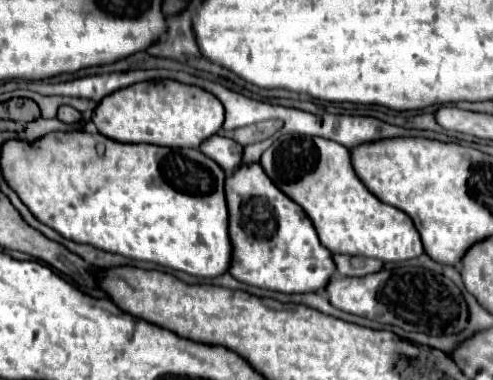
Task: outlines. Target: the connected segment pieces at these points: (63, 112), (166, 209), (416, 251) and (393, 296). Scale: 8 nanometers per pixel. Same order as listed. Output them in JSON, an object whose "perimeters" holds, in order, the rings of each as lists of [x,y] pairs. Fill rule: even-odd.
{"perimeters":[[[[60,106],[58,120],[66,122],[66,124],[80,124],[82,122],[82,114],[72,106]]],[[[52,132],[36,142],[22,142],[22,140],[10,140],[6,146],[2,146],[2,170],[6,174],[6,180],[10,186],[14,186],[14,192],[22,198],[22,202],[32,210],[32,214],[58,234],[62,234],[68,240],[90,244],[98,250],[120,254],[132,260],[144,260],[154,262],[172,270],[182,270],[186,274],[198,276],[198,278],[216,278],[230,270],[232,264],[232,242],[228,234],[228,206],[226,206],[226,194],[224,194],[224,170],[210,160],[200,150],[166,150],[162,146],[130,146],[130,144],[118,144],[102,134],[88,134],[88,132]],[[98,146],[104,150],[102,156],[98,154]]],[[[288,134],[274,140],[260,160],[264,172],[278,188],[298,202],[312,220],[320,242],[332,254],[368,256],[382,262],[404,262],[424,254],[420,234],[410,216],[380,202],[356,176],[350,150],[318,136]]],[[[418,266],[384,268],[366,278],[334,276],[326,294],[330,304],[344,312],[364,316],[380,324],[392,324],[406,332],[422,332],[430,336],[440,336],[442,332],[458,334],[468,326],[470,318],[468,304],[456,284],[442,274]]]]}

